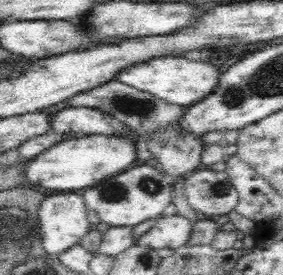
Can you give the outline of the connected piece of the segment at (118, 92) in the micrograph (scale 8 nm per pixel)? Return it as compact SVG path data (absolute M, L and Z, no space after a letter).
M116 79L104 82L96 88L74 94L72 98L65 101L63 106L98 109L123 122L130 130L135 130L139 136L143 136L143 146L152 152L152 156L156 157L156 160L162 164L164 174L173 180L174 198L181 193L180 189L176 189L176 182L180 182L180 178L186 172L192 172L202 167L200 154L202 154L205 146L201 136L196 137L190 133L182 133L180 125L178 125L178 118L184 112L184 107L170 104Z

